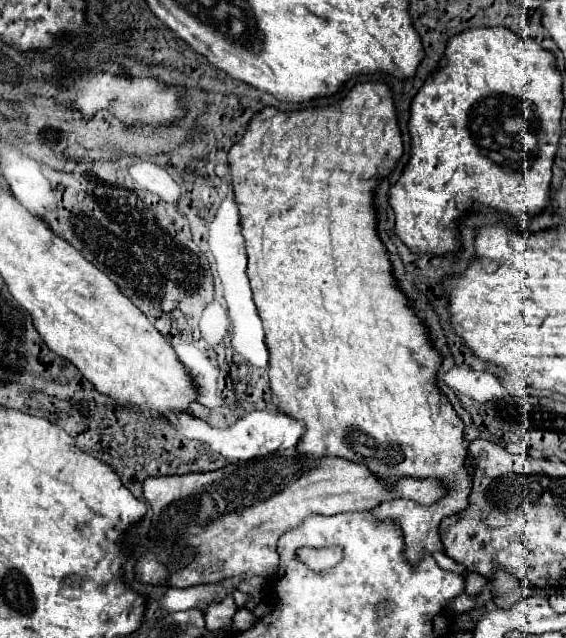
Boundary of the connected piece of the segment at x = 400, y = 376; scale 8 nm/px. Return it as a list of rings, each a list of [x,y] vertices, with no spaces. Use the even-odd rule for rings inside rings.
[[[364,82],[364,84],[356,84],[348,92],[348,96],[332,108],[308,108],[308,110],[298,110],[298,112],[280,112],[276,108],[264,108],[250,122],[244,138],[236,146],[232,146],[228,154],[228,164],[230,164],[236,206],[240,214],[242,236],[246,240],[244,244],[246,244],[246,254],[248,254],[250,288],[254,294],[254,304],[264,324],[266,346],[270,352],[270,386],[272,386],[272,392],[280,400],[278,408],[286,412],[288,416],[294,416],[306,424],[306,432],[298,444],[298,450],[310,456],[340,456],[352,462],[362,462],[370,470],[374,470],[374,474],[384,476],[386,480],[396,480],[402,476],[438,478],[448,486],[448,494],[432,506],[422,506],[412,500],[388,500],[388,502],[382,502],[382,506],[372,510],[374,516],[392,518],[402,526],[404,540],[406,540],[406,550],[404,550],[406,560],[410,564],[416,564],[424,552],[430,552],[430,554],[438,550],[442,552],[438,524],[442,518],[466,508],[468,494],[472,490],[472,474],[464,466],[466,458],[470,456],[468,444],[464,442],[464,422],[458,418],[450,400],[436,384],[436,372],[442,366],[442,356],[434,350],[426,324],[416,316],[410,300],[406,298],[400,284],[396,282],[392,264],[388,258],[388,250],[378,238],[378,230],[376,230],[374,190],[380,178],[386,178],[396,168],[402,152],[404,152],[402,136],[396,124],[396,112],[394,112],[390,88],[384,82]],[[300,374],[308,376],[306,384],[304,380],[300,380]]]

